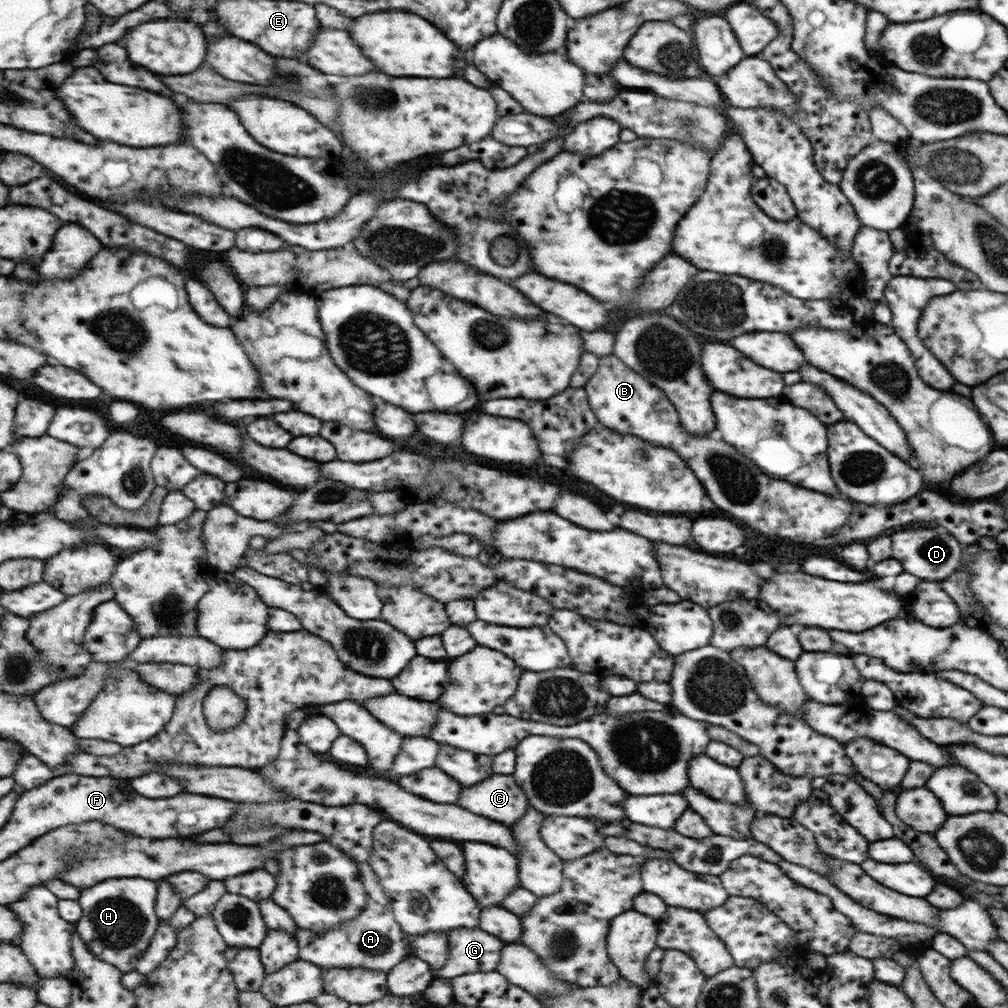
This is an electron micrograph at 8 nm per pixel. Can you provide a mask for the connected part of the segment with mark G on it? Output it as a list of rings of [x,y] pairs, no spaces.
[[[458,928],[456,930],[447,930],[444,932],[448,935],[448,943],[450,943],[450,956],[448,962],[438,968],[438,970],[431,970],[432,974],[442,978],[454,978],[470,972],[492,972],[496,971],[496,966],[500,964],[500,950],[504,948],[506,943],[503,939],[496,937],[496,935],[488,934],[484,929],[468,930],[466,928]]]

